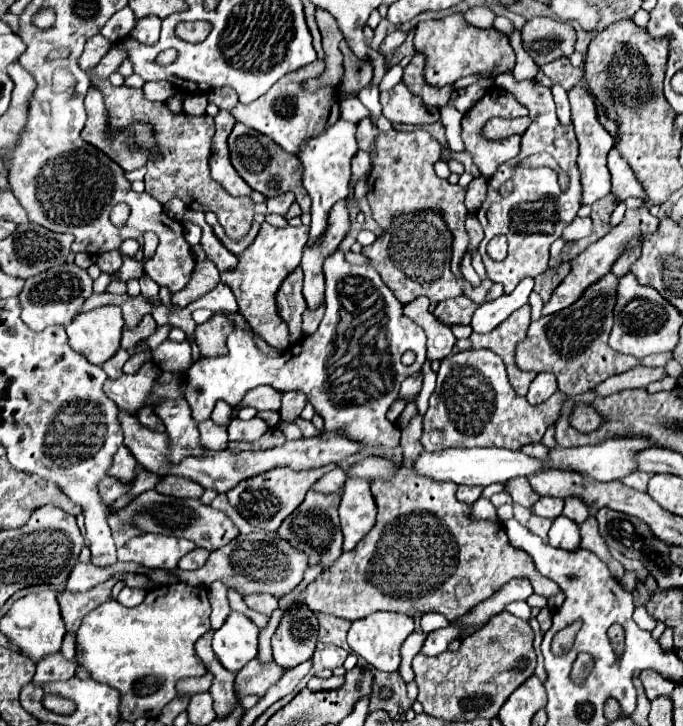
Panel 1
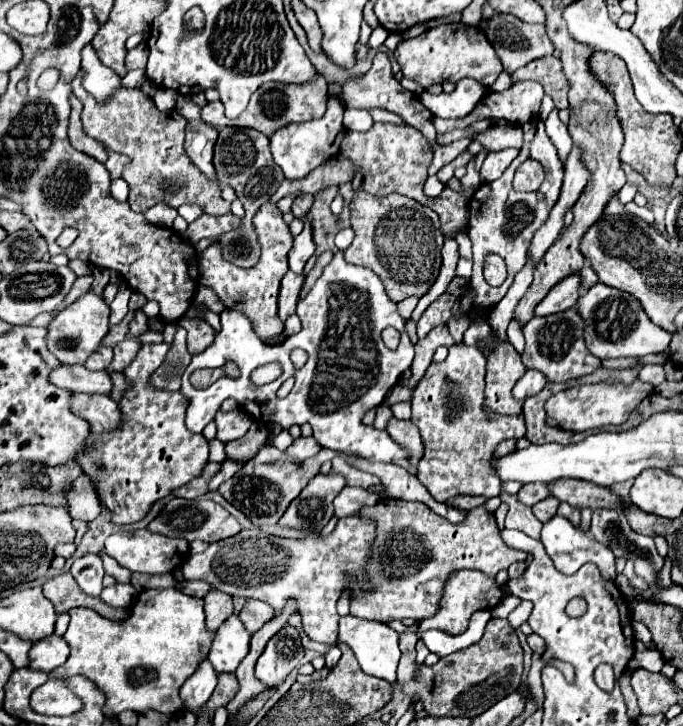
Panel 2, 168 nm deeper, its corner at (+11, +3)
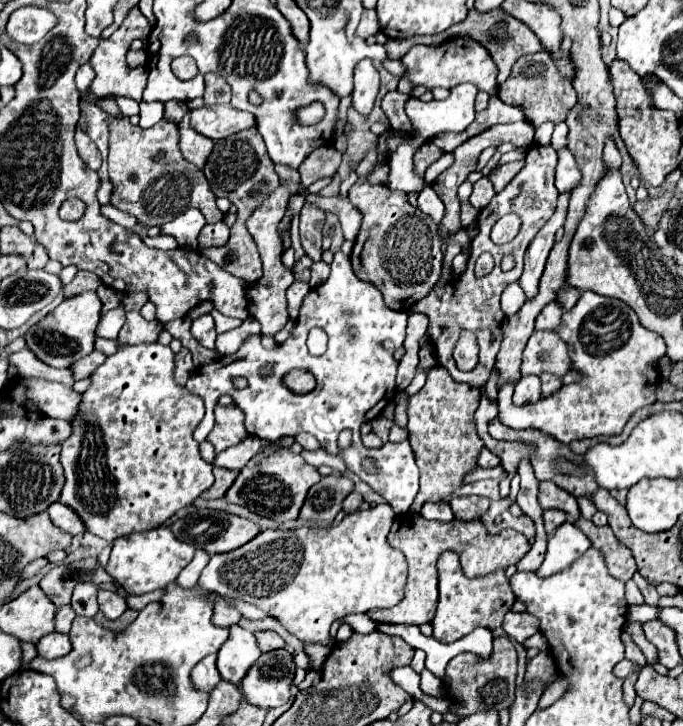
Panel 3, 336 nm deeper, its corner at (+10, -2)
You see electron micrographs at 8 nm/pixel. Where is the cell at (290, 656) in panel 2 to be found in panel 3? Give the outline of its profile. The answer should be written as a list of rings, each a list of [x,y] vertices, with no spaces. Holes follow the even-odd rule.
[[[282,648],[278,652],[262,654],[262,660],[250,668],[240,690],[246,702],[270,710],[290,700],[290,684],[294,680],[294,658]]]

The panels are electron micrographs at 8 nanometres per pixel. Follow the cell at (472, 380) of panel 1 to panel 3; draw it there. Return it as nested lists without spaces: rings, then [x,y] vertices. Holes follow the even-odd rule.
[[[432,368],[426,384],[408,400],[408,440],[420,468],[420,490],[410,506],[410,512],[420,512],[424,502],[440,502],[462,486],[464,474],[476,468],[482,440],[476,434],[474,412],[480,404],[480,392],[466,388],[450,378],[444,368]]]

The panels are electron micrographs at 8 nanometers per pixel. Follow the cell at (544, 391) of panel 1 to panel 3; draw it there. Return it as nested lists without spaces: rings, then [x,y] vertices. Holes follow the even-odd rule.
[[[522,376],[514,386],[514,404],[522,406],[528,402],[540,400],[540,378],[538,376]]]

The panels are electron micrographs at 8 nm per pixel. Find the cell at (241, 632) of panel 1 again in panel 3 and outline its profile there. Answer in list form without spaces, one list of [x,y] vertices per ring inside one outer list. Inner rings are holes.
[[[230,626],[230,636],[218,652],[218,670],[222,680],[240,684],[252,664],[260,658],[256,636],[240,626]]]

